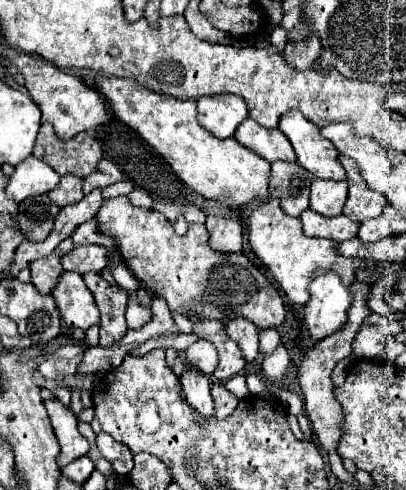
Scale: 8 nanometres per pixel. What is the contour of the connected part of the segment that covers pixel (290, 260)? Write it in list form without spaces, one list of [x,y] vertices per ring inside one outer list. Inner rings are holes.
[[[276,199],[264,201],[252,215],[250,215],[250,225],[248,225],[248,237],[250,237],[250,247],[256,253],[256,257],[268,267],[284,295],[298,305],[304,305],[310,299],[308,285],[310,282],[326,273],[334,271],[340,275],[342,283],[354,283],[356,273],[366,267],[366,261],[362,259],[348,259],[338,255],[336,243],[330,239],[316,239],[316,237],[306,237],[302,233],[302,223],[298,217],[286,215]]]

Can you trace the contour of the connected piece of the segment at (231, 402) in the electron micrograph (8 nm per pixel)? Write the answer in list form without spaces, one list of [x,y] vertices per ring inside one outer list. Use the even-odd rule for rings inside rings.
[[[212,381],[210,385],[210,393],[212,393],[212,399],[214,399],[214,413],[218,419],[226,419],[238,405],[238,399],[224,387],[224,383],[218,383],[218,381]]]

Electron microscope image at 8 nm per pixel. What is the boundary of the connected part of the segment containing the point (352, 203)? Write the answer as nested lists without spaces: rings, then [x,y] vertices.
[[[340,157],[340,163],[342,167],[346,169],[346,175],[348,175],[348,201],[344,205],[344,213],[346,217],[354,219],[354,221],[366,221],[366,219],[372,219],[372,217],[378,217],[386,205],[386,197],[376,193],[376,191],[370,191],[370,187],[366,185],[366,181],[362,179],[360,171],[358,171],[358,165],[354,163],[354,159],[350,157]]]

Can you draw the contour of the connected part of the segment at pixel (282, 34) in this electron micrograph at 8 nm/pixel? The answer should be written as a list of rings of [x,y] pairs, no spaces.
[[[274,27],[274,31],[270,33],[270,45],[276,49],[276,51],[282,51],[282,47],[286,45],[286,31],[282,27]]]

